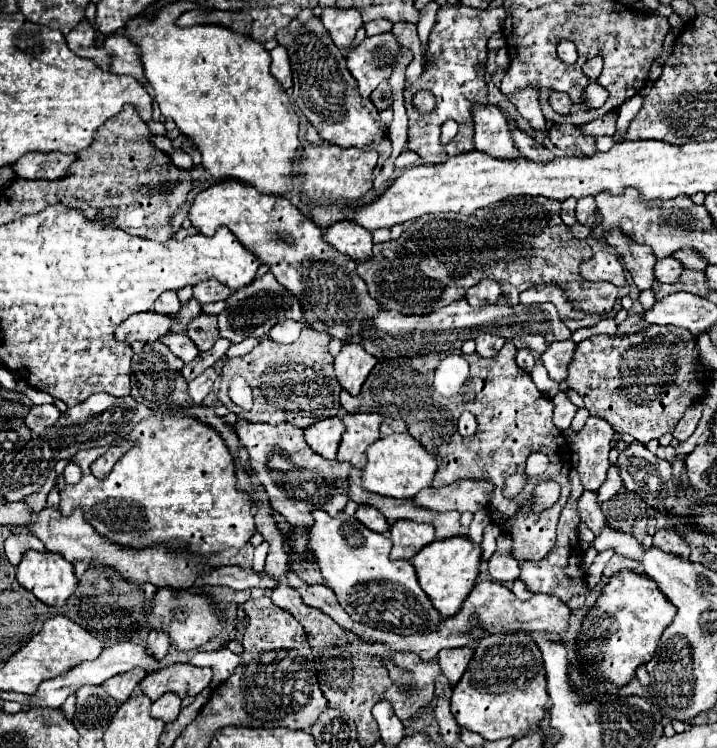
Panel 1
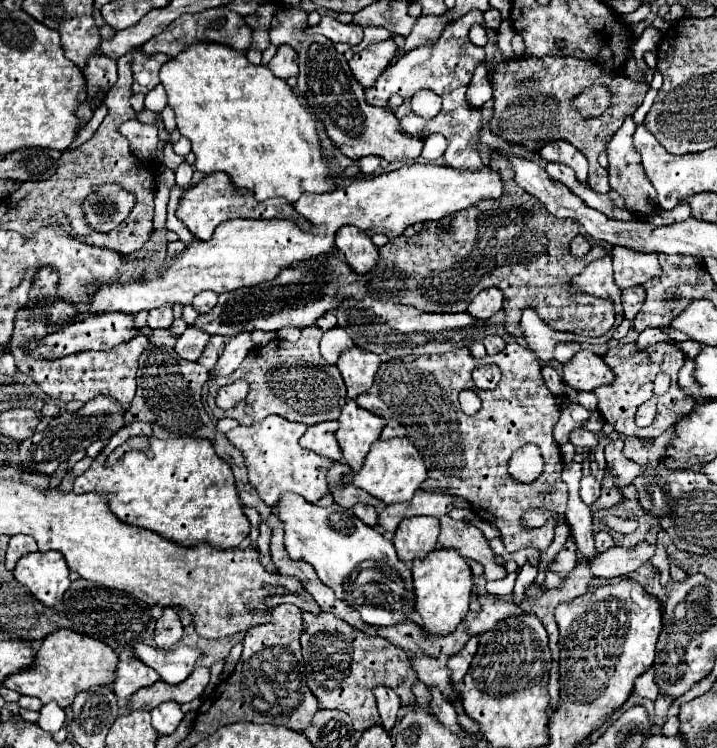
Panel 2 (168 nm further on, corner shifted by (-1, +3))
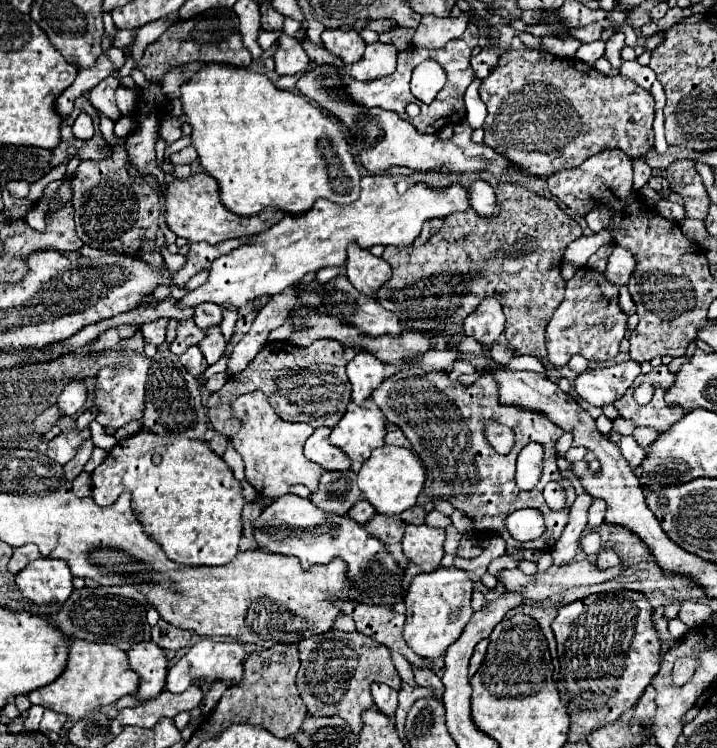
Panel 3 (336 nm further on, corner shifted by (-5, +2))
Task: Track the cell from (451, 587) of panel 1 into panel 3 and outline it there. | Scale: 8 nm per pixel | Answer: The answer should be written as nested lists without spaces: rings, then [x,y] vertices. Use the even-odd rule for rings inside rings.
[[[437,568],[429,574],[417,574],[405,594],[405,628],[403,638],[409,648],[427,660],[435,660],[447,652],[447,648],[461,636],[463,628],[471,620],[471,594],[473,580],[459,568]]]

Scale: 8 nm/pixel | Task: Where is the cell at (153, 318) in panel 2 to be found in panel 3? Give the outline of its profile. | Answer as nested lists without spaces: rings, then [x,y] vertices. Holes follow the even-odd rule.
[[[167,318],[149,322],[145,326],[141,326],[141,334],[143,334],[143,342],[145,344],[153,344],[153,346],[161,346],[165,342],[165,328],[167,328]]]

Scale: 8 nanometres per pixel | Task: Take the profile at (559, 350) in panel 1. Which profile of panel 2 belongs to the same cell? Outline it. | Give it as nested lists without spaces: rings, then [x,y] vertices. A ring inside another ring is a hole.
[[[581,349],[563,365],[563,381],[577,391],[593,391],[603,383],[611,383],[613,373],[599,355]]]

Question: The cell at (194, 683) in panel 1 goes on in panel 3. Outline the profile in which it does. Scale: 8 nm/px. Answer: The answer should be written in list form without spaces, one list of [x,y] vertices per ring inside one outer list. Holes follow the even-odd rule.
[[[197,686],[187,688],[181,694],[161,692],[157,698],[145,702],[137,708],[125,708],[117,714],[117,722],[121,726],[139,726],[153,728],[161,718],[175,718],[179,712],[191,712],[199,706],[203,692]]]

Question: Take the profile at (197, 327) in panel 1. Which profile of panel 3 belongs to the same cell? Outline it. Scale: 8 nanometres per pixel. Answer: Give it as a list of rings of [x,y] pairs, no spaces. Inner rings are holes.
[[[191,346],[185,354],[179,356],[179,360],[181,360],[183,368],[187,368],[187,372],[191,372],[195,376],[199,376],[207,370],[207,362],[205,362],[205,358],[197,346]]]

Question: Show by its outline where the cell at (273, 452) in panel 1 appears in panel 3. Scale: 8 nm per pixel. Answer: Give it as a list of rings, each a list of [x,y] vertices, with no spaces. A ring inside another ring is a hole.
[[[257,390],[233,400],[233,416],[241,420],[241,430],[233,436],[233,446],[245,462],[245,478],[261,496],[279,498],[289,492],[291,486],[303,484],[311,492],[317,490],[323,468],[313,464],[303,454],[303,444],[313,432],[307,424],[291,424],[281,420],[269,404],[269,398]]]

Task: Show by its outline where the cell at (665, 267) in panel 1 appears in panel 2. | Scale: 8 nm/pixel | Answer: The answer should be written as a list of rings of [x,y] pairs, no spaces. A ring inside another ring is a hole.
[[[613,247],[611,259],[615,269],[615,283],[621,289],[643,285],[651,281],[651,277],[659,277],[659,257],[655,253]]]

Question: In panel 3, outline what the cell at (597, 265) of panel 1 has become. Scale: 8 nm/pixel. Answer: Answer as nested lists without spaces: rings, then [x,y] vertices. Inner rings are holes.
[[[579,268],[575,272],[575,276],[567,282],[565,300],[547,324],[547,356],[551,366],[565,366],[573,354],[581,354],[595,362],[611,360],[617,356],[628,320],[627,314],[619,308],[617,296],[619,288],[609,284],[601,272],[591,268]]]

